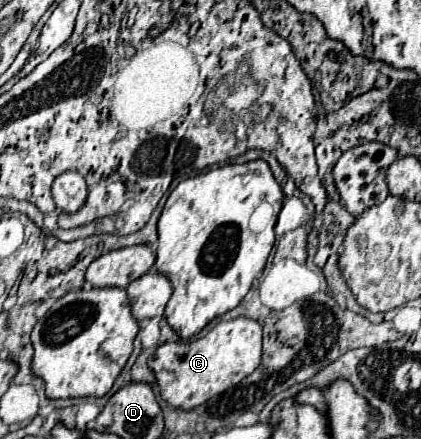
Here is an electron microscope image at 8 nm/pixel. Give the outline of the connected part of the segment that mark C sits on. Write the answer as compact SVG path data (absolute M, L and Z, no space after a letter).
M237 317L231 321L219 321L205 337L187 343L163 343L149 357L147 365L155 373L161 399L175 409L191 411L251 375L259 367L259 361L261 325L253 319Z

